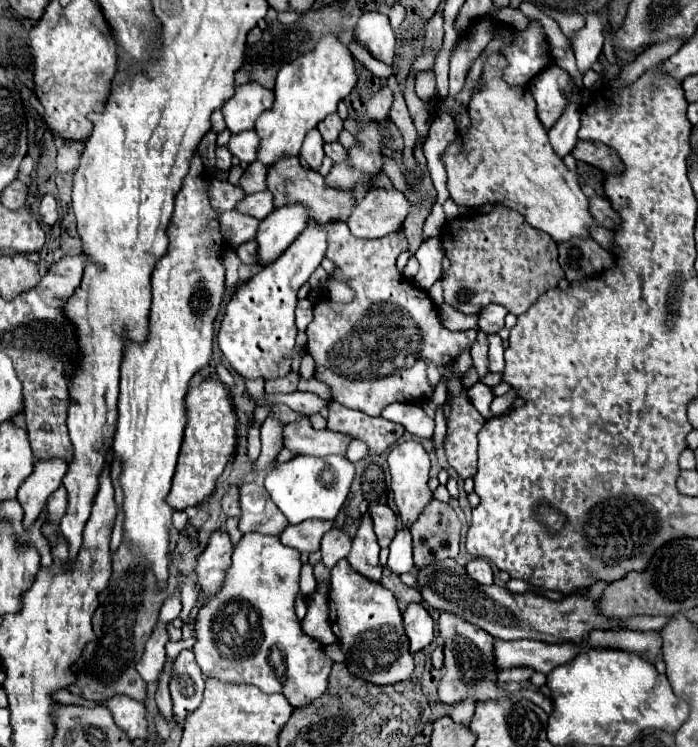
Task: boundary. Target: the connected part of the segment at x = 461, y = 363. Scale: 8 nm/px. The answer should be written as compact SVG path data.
M470 348L463 350L459 358L452 364L452 371L457 376L462 376L467 370L472 367L472 359L470 355Z

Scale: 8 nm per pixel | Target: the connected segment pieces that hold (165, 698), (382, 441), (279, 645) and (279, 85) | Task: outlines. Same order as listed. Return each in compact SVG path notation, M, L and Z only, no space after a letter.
M171 662L165 664L165 674L159 678L159 688L157 688L157 694L155 694L155 700L157 700L157 706L159 706L159 712L165 720L173 722L173 702L171 702L171 696L169 696L169 678L171 678Z
M335 400L329 404L327 428L365 442L369 446L367 456L379 456L383 450L387 450L387 446L395 444L405 432L405 428L397 422L385 420L381 416L379 418L367 416Z
M245 534L239 544L235 544L233 548L233 564L231 568L227 570L227 578L225 578L225 584L223 584L223 590L211 598L211 602L207 602L207 606L203 606L197 614L197 644L193 648L195 652L195 658L197 658L197 664L201 668L201 672L207 676L207 678L219 678L219 680L225 680L225 682L241 682L241 684L253 684L257 688L261 688L263 692L267 694L273 694L273 692L281 692L291 706L299 708L299 706L305 706L307 702L315 700L319 694L323 694L327 690L327 676L331 672L331 660L325 656L325 650L311 638L307 638L299 626L299 618L295 616L295 596L299 592L299 570L301 570L301 560L299 560L299 550L295 548L289 548L285 544L281 544L281 540L277 536L267 536L267 534Z
M331 32L321 34L315 48L285 64L275 82L275 104L259 116L255 130L261 138L259 160L271 166L283 154L297 154L301 150L307 130L315 128L327 114L337 112L337 104L345 100L357 84L355 60L349 48Z

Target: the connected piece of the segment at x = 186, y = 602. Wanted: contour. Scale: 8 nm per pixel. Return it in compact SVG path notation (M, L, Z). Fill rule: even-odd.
M187 578L187 582L183 582L183 590L179 592L181 594L182 610L180 612L180 619L184 624L195 624L195 620L190 620L190 612L196 605L196 598L198 594L197 585L195 582Z

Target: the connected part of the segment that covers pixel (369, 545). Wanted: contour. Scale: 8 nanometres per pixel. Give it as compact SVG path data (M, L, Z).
M365 512L361 516L357 534L351 542L351 552L347 554L349 564L363 576L367 576L369 580L379 582L381 580L381 570L379 568L379 544L373 532L373 522L371 522L371 514Z

